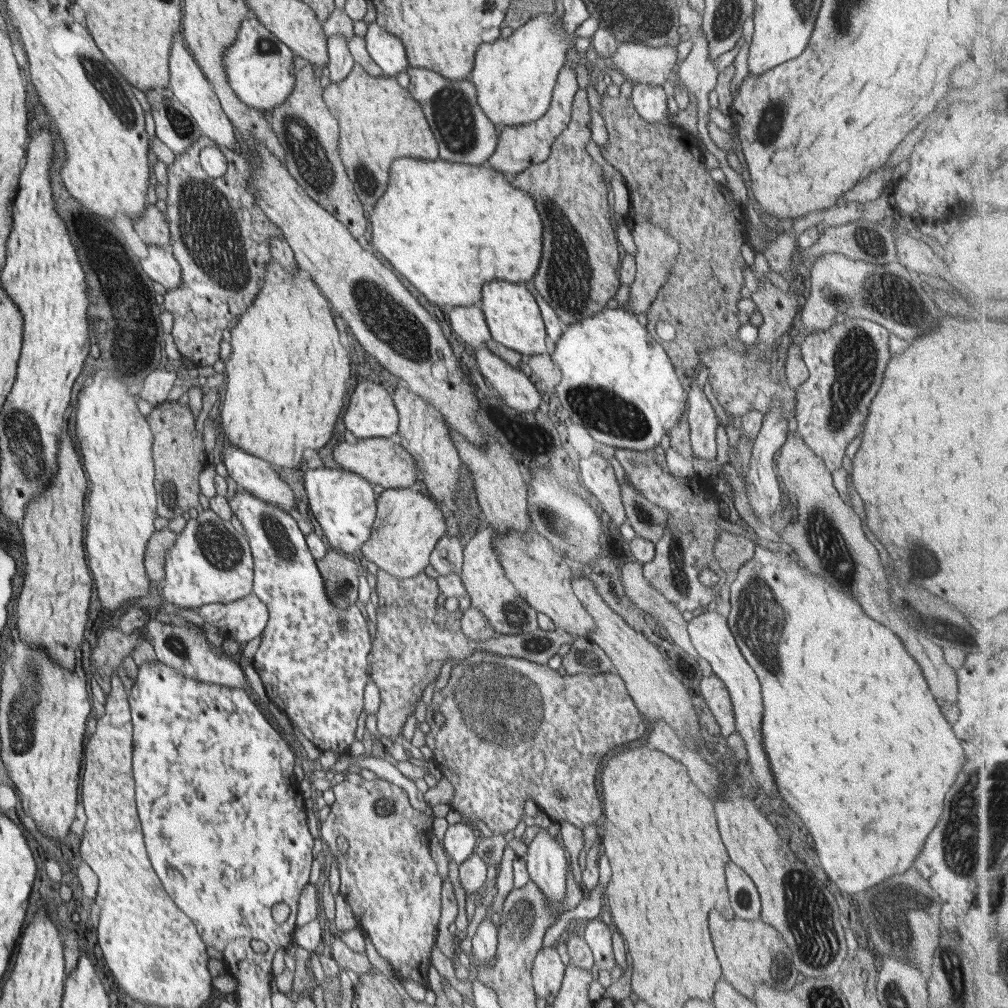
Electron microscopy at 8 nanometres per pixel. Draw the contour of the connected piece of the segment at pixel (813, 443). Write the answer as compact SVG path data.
M840 318L838 322L824 331L808 332L800 344L800 353L802 353L802 359L808 368L809 377L802 385L795 388L797 433L825 462L831 473L842 468L846 448L864 431L868 406L882 386L882 376L884 376L888 360L891 359L890 351L888 351L888 336L889 332L886 327L871 320Z

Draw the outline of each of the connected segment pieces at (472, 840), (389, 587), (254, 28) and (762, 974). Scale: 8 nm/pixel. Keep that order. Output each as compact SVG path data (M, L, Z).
M463 821L447 828L442 842L448 857L457 865L464 863L475 853L477 836L474 835L474 831L475 827Z
M379 568L376 592L379 596L378 626L367 659L372 665L370 678L380 689L377 729L383 738L392 741L399 740L424 688L435 680L446 661L466 661L472 652L494 652L496 656L518 656L536 664L547 664L564 644L571 644L574 639L569 632L557 627L554 631L539 628L530 634L500 634L488 640L473 640L462 632L459 609L448 613L442 605L436 608L440 587L437 579L428 577L424 571L412 578L396 578Z
M256 18L244 20L235 41L223 56L223 65L234 94L248 106L271 110L282 104L295 85L295 54Z
M710 912L710 928L714 940L715 953L721 964L722 978L734 986L742 996L752 1000L758 983L770 987L781 987L790 976L791 950L786 948L785 940L778 930L761 919L743 920L722 918L718 912Z

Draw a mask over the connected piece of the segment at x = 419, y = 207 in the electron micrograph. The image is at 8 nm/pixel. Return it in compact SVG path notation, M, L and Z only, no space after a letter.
M402 157L394 159L389 168L390 182L388 190L383 192L380 200L376 200L373 209L369 211L372 224L372 244L381 256L384 256L410 284L432 304L450 304L450 306L476 305L481 302L481 290L484 284L492 281L523 283L532 280L536 274L540 256L542 256L542 221L535 207L533 198L520 188L515 188L504 179L504 171L496 171L486 165L468 165L450 162L444 159L433 161Z

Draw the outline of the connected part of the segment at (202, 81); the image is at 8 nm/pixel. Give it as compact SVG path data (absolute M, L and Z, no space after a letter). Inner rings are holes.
M176 34L169 54L169 87L173 96L178 103L191 112L199 134L204 134L214 140L216 146L221 149L226 147L233 151L239 149L235 126L226 116L213 86L202 72L195 58L186 50L186 46L184 46L184 42L181 42L180 36L181 34Z

